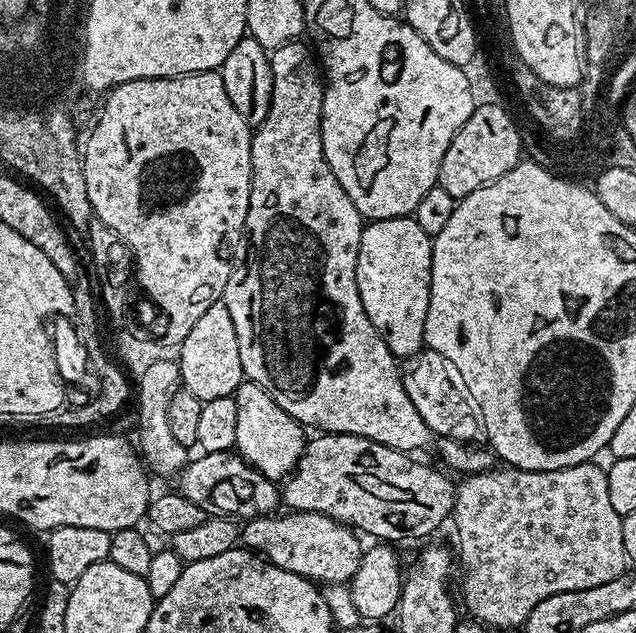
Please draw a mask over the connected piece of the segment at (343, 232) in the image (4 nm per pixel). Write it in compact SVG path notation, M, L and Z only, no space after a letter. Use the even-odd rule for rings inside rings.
M297 40L290 44L282 44L282 48L271 51L272 75L274 76L274 92L270 100L270 112L266 112L266 120L255 127L252 136L252 187L250 188L250 204L248 205L248 224L246 238L250 243L250 257L243 267L242 273L230 276L224 289L223 300L230 310L237 332L238 349L241 352L244 377L249 382L258 384L269 394L284 411L305 428L317 426L317 431L326 434L353 434L366 436L366 440L374 440L386 448L394 448L405 452L424 450L434 441L432 429L418 416L418 408L414 408L414 400L406 396L404 374L400 370L401 363L386 348L386 340L378 336L378 328L370 324L370 316L366 316L366 308L362 308L362 296L358 296L358 280L356 265L358 264L358 248L362 240L366 222L358 212L354 200L346 196L346 188L338 184L338 176L330 168L322 148L322 100L324 99L324 75L322 67L314 53L313 47L307 41Z

